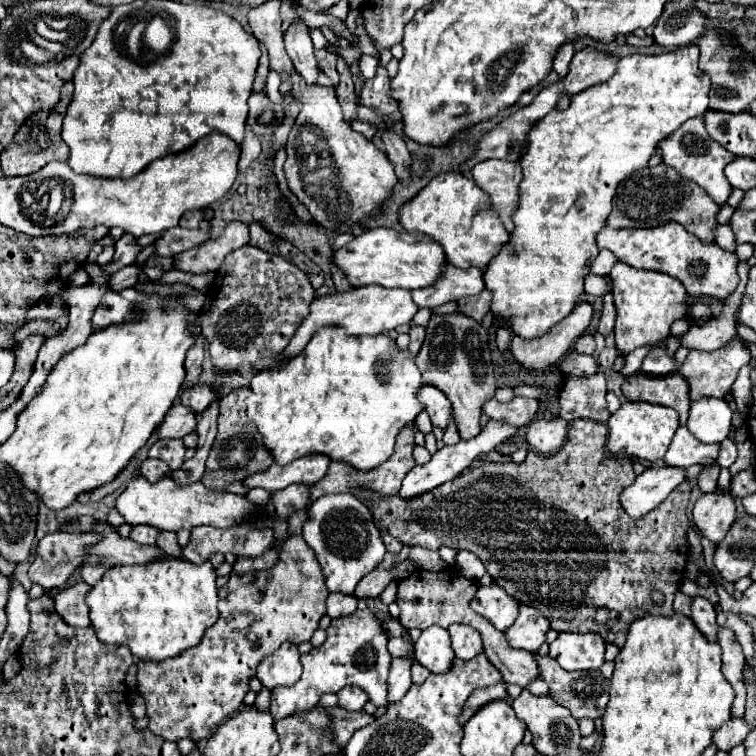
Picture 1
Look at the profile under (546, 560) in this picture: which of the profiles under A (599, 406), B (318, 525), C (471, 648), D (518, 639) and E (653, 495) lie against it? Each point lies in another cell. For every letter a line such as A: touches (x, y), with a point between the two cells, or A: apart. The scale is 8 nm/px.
A: touches (588, 419)
B: touches (372, 516)
C: apart
D: touches (539, 611)
E: touches (650, 509)

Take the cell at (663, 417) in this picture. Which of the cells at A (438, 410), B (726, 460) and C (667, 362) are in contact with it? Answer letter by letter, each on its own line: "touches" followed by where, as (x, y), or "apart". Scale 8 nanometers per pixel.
A: apart
B: apart
C: apart

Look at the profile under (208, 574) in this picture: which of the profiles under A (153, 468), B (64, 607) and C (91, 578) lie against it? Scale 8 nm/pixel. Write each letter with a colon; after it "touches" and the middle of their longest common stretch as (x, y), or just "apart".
A: apart
B: touches (87, 606)
C: touches (101, 577)

